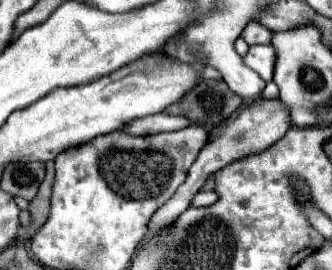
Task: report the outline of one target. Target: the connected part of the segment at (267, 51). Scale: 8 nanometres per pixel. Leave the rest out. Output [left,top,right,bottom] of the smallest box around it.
[243,45,273,81]

